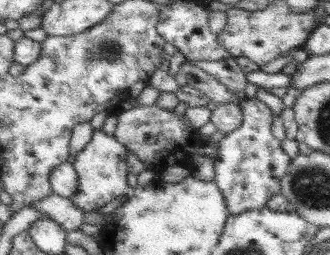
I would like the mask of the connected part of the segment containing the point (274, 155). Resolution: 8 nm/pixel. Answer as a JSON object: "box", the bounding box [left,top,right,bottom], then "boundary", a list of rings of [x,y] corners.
{"box":[212,96,291,215],"boundary":[[[251,96],[238,103],[238,107],[242,114],[240,125],[221,138],[212,157],[213,182],[220,190],[226,212],[230,215],[266,207],[268,198],[278,195],[279,180],[284,177],[291,160],[270,132],[273,117],[270,109]]]}

